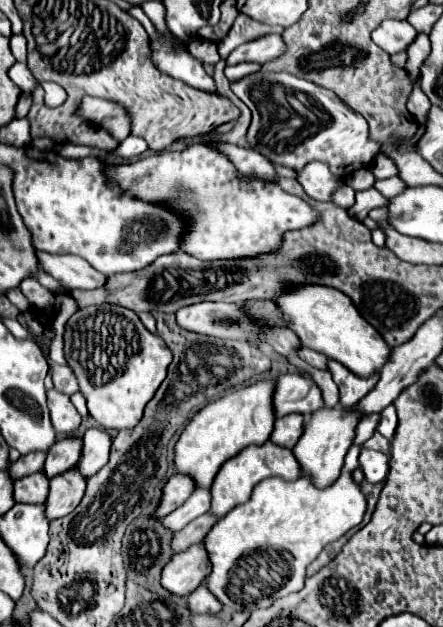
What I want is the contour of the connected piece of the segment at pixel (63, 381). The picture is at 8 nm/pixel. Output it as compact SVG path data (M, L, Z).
M49 356L46 357L46 360L51 367L54 389L60 391L60 393L66 393L66 395L74 395L78 391L78 383L76 383L72 369L55 364Z

